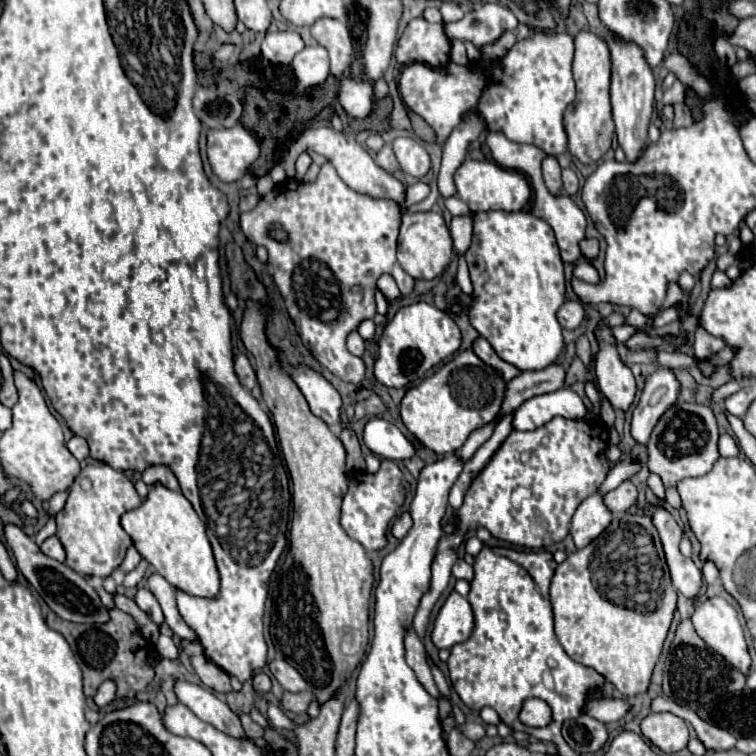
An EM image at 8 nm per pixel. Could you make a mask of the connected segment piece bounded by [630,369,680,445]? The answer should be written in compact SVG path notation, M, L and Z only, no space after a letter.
M658 369L646 379L642 397L632 413L630 433L636 443L646 445L656 421L678 399L680 383L670 369Z

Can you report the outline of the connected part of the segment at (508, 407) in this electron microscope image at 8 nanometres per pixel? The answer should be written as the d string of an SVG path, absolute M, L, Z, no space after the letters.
M560 363L546 367L546 371L524 371L516 375L506 385L506 403L502 403L498 419L502 419L502 415L516 411L530 397L560 389L564 385L564 379L566 379L566 367Z

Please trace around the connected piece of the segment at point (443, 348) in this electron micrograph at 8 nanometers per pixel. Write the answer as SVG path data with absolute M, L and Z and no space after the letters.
M424 301L410 303L402 307L394 319L386 325L382 339L378 343L378 359L374 363L374 375L380 383L388 387L406 387L422 381L424 373L436 363L458 351L460 329L454 319L434 305Z

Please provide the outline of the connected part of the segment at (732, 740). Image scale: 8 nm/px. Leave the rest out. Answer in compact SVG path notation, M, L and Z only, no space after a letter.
M692 711L688 715L684 715L684 719L692 723L692 727L698 733L698 739L702 741L702 745L706 749L710 749L710 751L726 751L726 749L732 749L736 745L736 737L734 735L730 735L726 729L720 729L716 725L710 725L710 723L702 721Z

